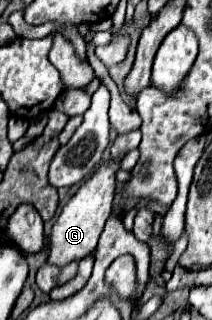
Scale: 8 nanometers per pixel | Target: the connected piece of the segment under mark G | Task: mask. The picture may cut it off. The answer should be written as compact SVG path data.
M118 161L104 163L100 169L78 189L78 193L66 203L60 217L56 219L50 237L48 237L48 263L64 267L70 261L82 259L94 253L96 243L100 239L100 231L104 229L104 219L108 219L108 211L112 211L114 201L114 173L118 169Z

